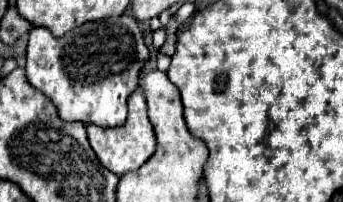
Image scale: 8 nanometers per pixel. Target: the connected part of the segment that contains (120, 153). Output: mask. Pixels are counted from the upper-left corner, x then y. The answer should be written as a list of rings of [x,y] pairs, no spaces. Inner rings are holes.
[[[134,92],[128,98],[128,120],[122,126],[116,128],[100,128],[96,124],[88,124],[88,140],[92,150],[96,152],[98,160],[102,162],[104,168],[112,170],[116,176],[122,176],[130,170],[138,170],[152,154],[156,148],[156,134],[154,126],[148,120],[148,110],[146,110],[146,98],[142,92]]]

